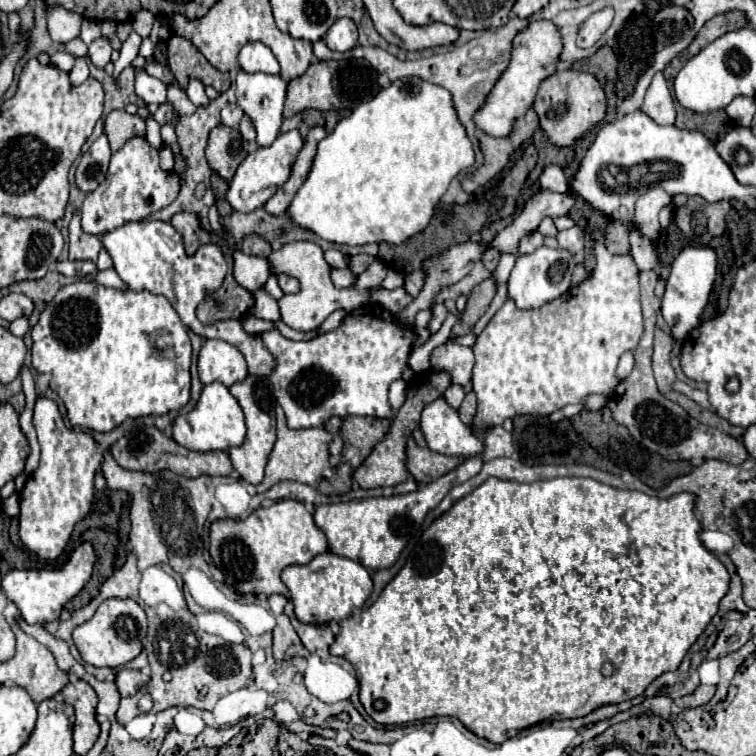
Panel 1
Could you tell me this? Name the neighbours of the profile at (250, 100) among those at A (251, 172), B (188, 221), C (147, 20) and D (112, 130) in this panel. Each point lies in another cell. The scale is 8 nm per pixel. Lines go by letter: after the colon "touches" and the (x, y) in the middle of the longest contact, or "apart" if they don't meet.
A: touches (269, 144)
B: apart
C: apart
D: apart

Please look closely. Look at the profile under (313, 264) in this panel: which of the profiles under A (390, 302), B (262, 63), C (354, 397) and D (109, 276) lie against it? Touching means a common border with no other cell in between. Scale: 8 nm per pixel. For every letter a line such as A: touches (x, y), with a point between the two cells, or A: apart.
A: touches (372, 291)
B: apart
C: touches (358, 307)
D: apart

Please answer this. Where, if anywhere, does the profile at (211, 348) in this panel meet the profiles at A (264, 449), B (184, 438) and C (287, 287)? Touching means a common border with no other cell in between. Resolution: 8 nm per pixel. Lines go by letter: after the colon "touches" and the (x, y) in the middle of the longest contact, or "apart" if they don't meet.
A: touches (241, 380)
B: touches (217, 381)
C: apart

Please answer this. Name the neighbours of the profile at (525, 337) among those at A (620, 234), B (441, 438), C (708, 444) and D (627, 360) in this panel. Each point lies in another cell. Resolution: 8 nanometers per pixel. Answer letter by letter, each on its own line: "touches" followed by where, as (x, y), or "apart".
A: touches (610, 251)
B: touches (475, 434)
C: touches (641, 311)
D: touches (617, 363)

